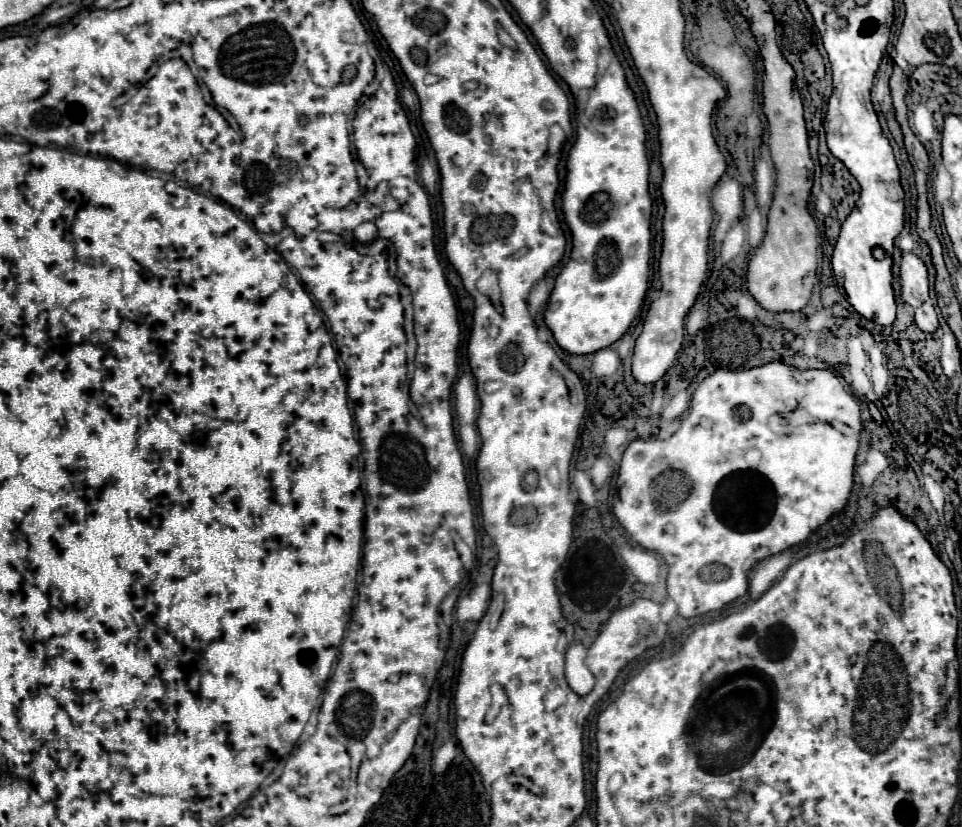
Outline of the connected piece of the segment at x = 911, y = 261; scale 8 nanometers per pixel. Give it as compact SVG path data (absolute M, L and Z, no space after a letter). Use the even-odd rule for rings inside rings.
M912 253L902 255L898 277L900 277L900 295L904 303L916 309L928 299L928 289L930 289L928 269L918 255Z

